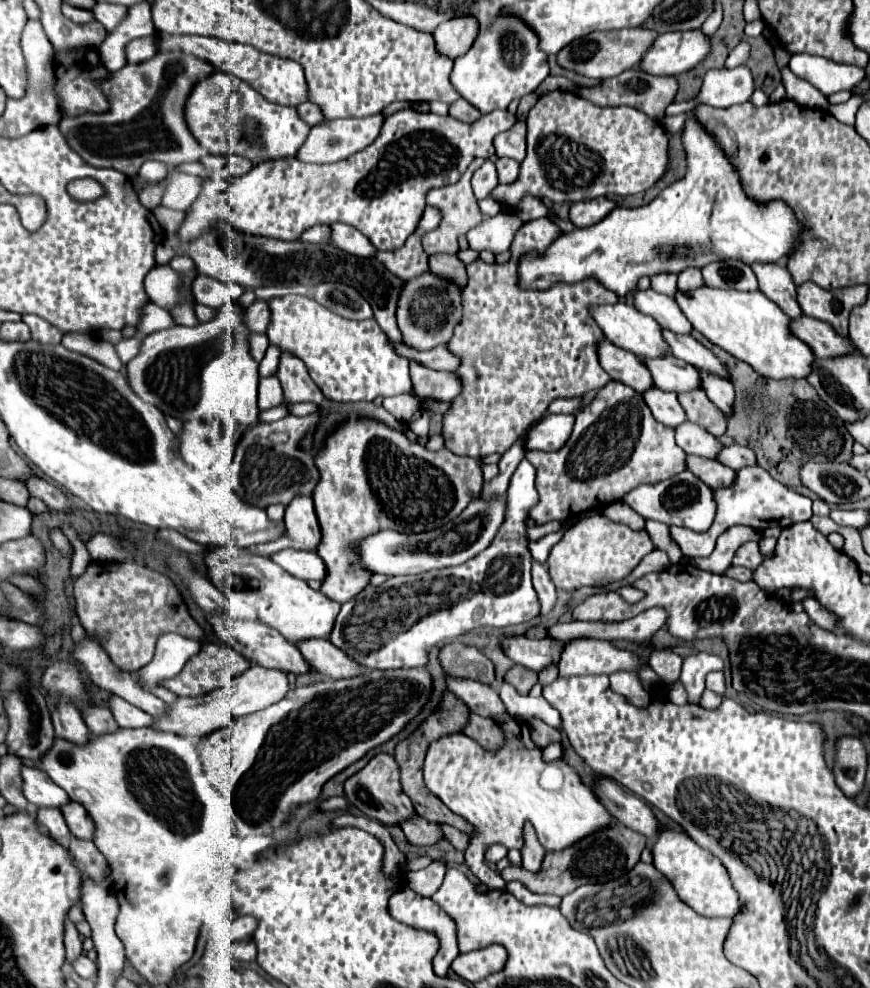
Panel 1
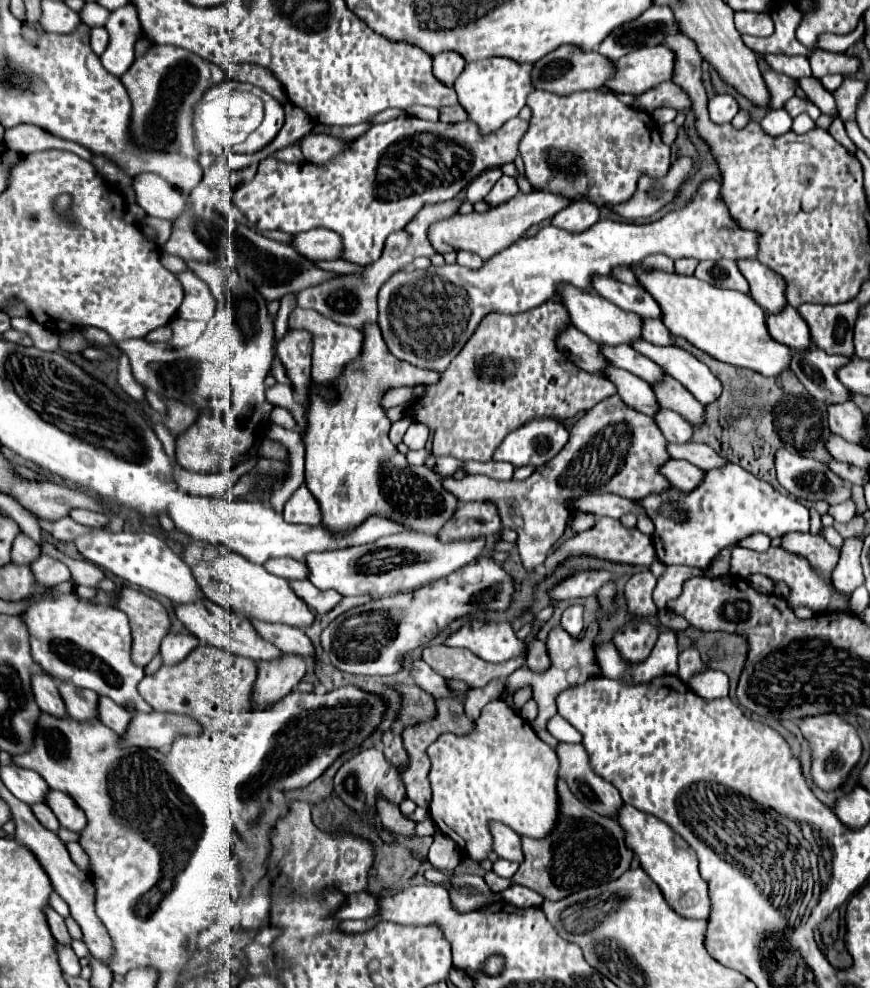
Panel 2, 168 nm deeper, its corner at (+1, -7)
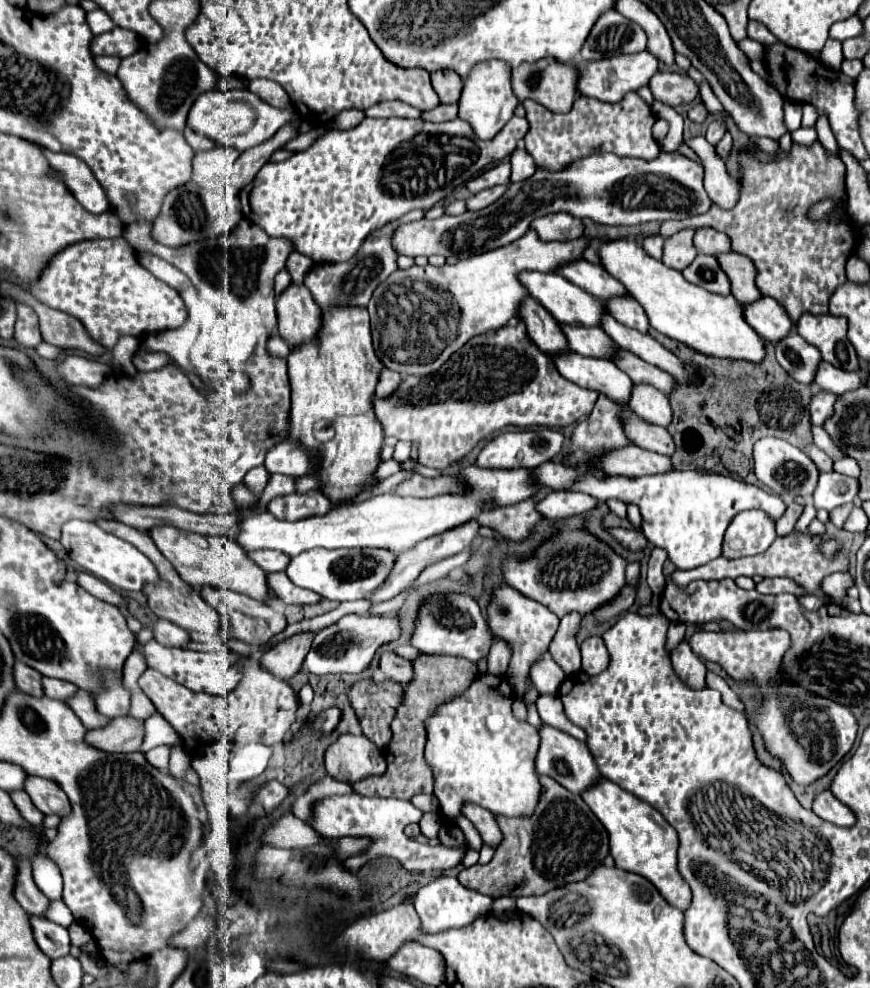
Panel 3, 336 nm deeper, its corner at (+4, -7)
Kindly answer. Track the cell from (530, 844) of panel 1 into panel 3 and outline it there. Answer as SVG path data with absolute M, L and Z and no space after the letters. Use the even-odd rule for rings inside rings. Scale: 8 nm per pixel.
M466 801L466 805L462 805L462 813L476 825L484 843L488 843L490 847L498 847L498 841L502 841L502 835L500 835L494 815L488 809L482 809L482 807Z

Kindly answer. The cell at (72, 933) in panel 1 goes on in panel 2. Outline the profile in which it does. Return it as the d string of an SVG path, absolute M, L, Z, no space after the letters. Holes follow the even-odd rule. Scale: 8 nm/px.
M45 909L45 915L47 915L47 923L49 923L49 929L53 933L53 937L57 939L57 943L61 945L71 945L71 937L69 937L69 931L67 931L67 925L65 925L65 919L61 915L57 915L53 909Z

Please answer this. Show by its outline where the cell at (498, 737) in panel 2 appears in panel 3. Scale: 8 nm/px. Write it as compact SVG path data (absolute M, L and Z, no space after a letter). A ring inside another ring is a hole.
M480 673L462 695L438 705L426 719L426 761L432 767L436 779L434 795L440 799L442 815L452 823L462 813L460 809L464 801L508 817L526 817L538 803L540 781L534 769L534 753L538 749L540 737L530 723L520 723L514 719L512 697L514 691L504 675Z

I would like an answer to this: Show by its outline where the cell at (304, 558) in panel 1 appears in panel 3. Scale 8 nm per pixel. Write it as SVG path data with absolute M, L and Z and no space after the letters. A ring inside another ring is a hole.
M270 549L248 553L248 557L250 557L260 569L264 569L266 573L284 571L286 565L290 563L290 557L286 557L286 553L278 553L278 551L270 551Z

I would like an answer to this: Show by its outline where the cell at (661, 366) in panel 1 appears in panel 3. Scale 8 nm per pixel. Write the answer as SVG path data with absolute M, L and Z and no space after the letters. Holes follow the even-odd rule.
M560 323L560 327L572 353L602 359L610 359L616 355L618 345L600 327L582 327L568 323Z

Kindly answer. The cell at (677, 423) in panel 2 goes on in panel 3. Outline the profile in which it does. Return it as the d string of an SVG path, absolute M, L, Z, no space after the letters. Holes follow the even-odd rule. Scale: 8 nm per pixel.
M634 385L628 405L644 421L650 421L650 423L662 425L662 427L666 427L670 423L672 409L670 409L668 397L666 397L666 393L658 391L652 385Z

